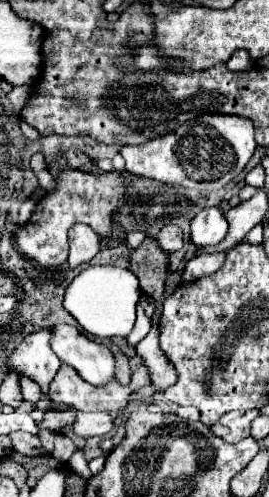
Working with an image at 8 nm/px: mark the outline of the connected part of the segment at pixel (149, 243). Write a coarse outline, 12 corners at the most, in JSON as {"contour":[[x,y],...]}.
{"contour":[[146,237],[130,253],[144,295],[164,293],[168,255]]}

